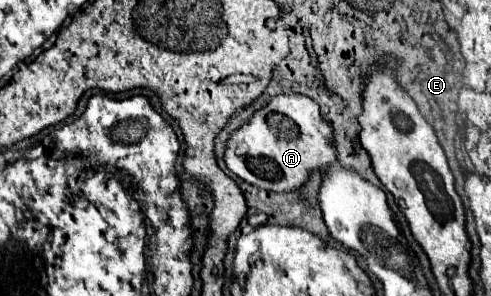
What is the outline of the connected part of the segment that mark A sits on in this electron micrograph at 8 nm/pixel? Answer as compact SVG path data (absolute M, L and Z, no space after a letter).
M278 95L264 109L256 111L250 123L242 125L236 133L232 133L232 137L228 139L224 161L228 169L234 175L238 175L242 181L264 191L288 193L288 191L298 191L300 187L304 187L304 183L314 171L326 171L336 161L336 151L332 141L334 141L334 129L322 117L320 105L314 99L304 95Z

